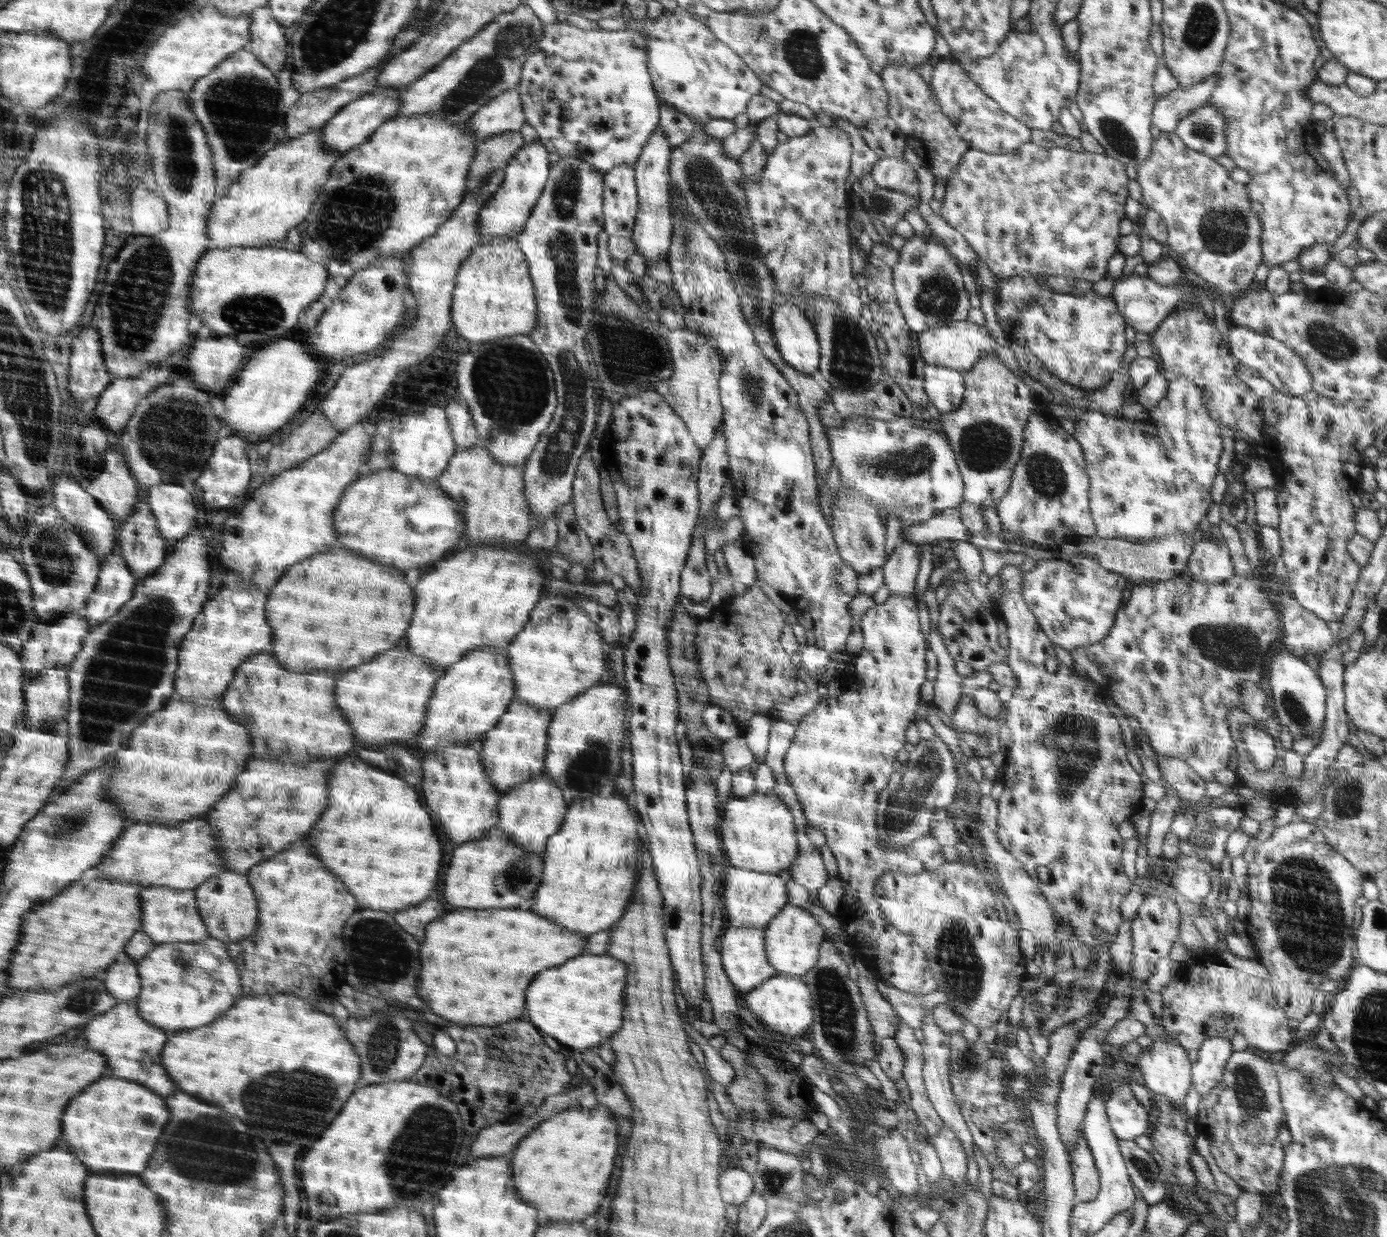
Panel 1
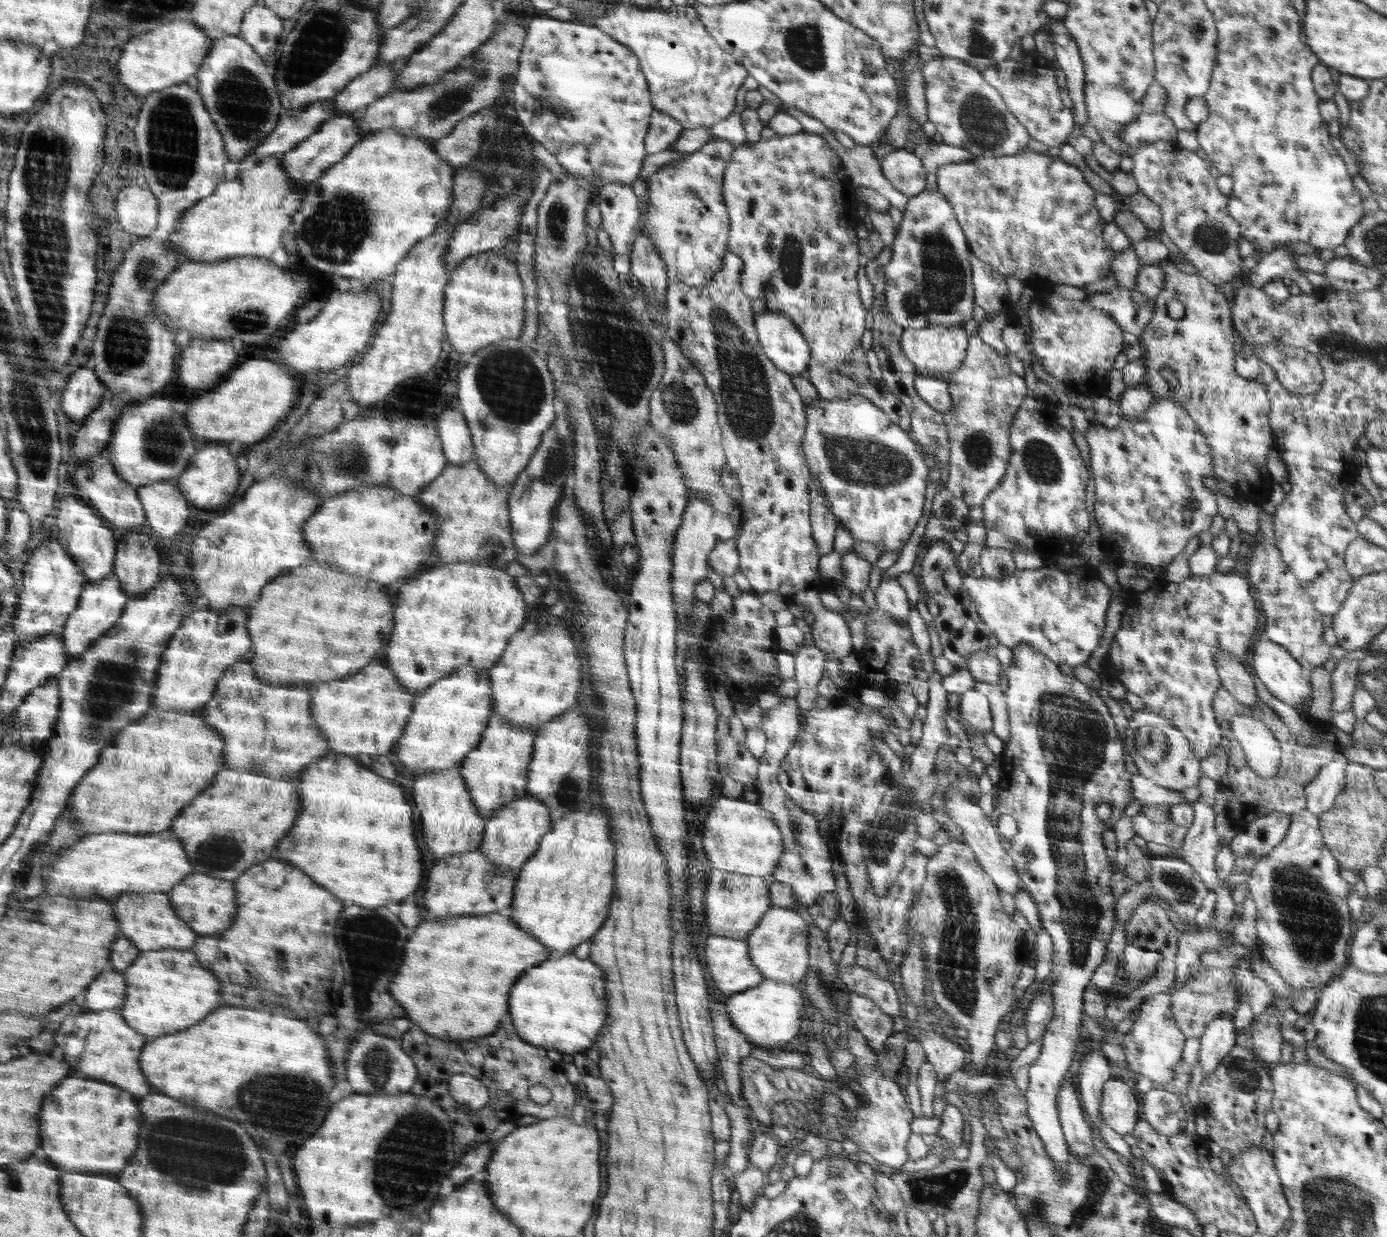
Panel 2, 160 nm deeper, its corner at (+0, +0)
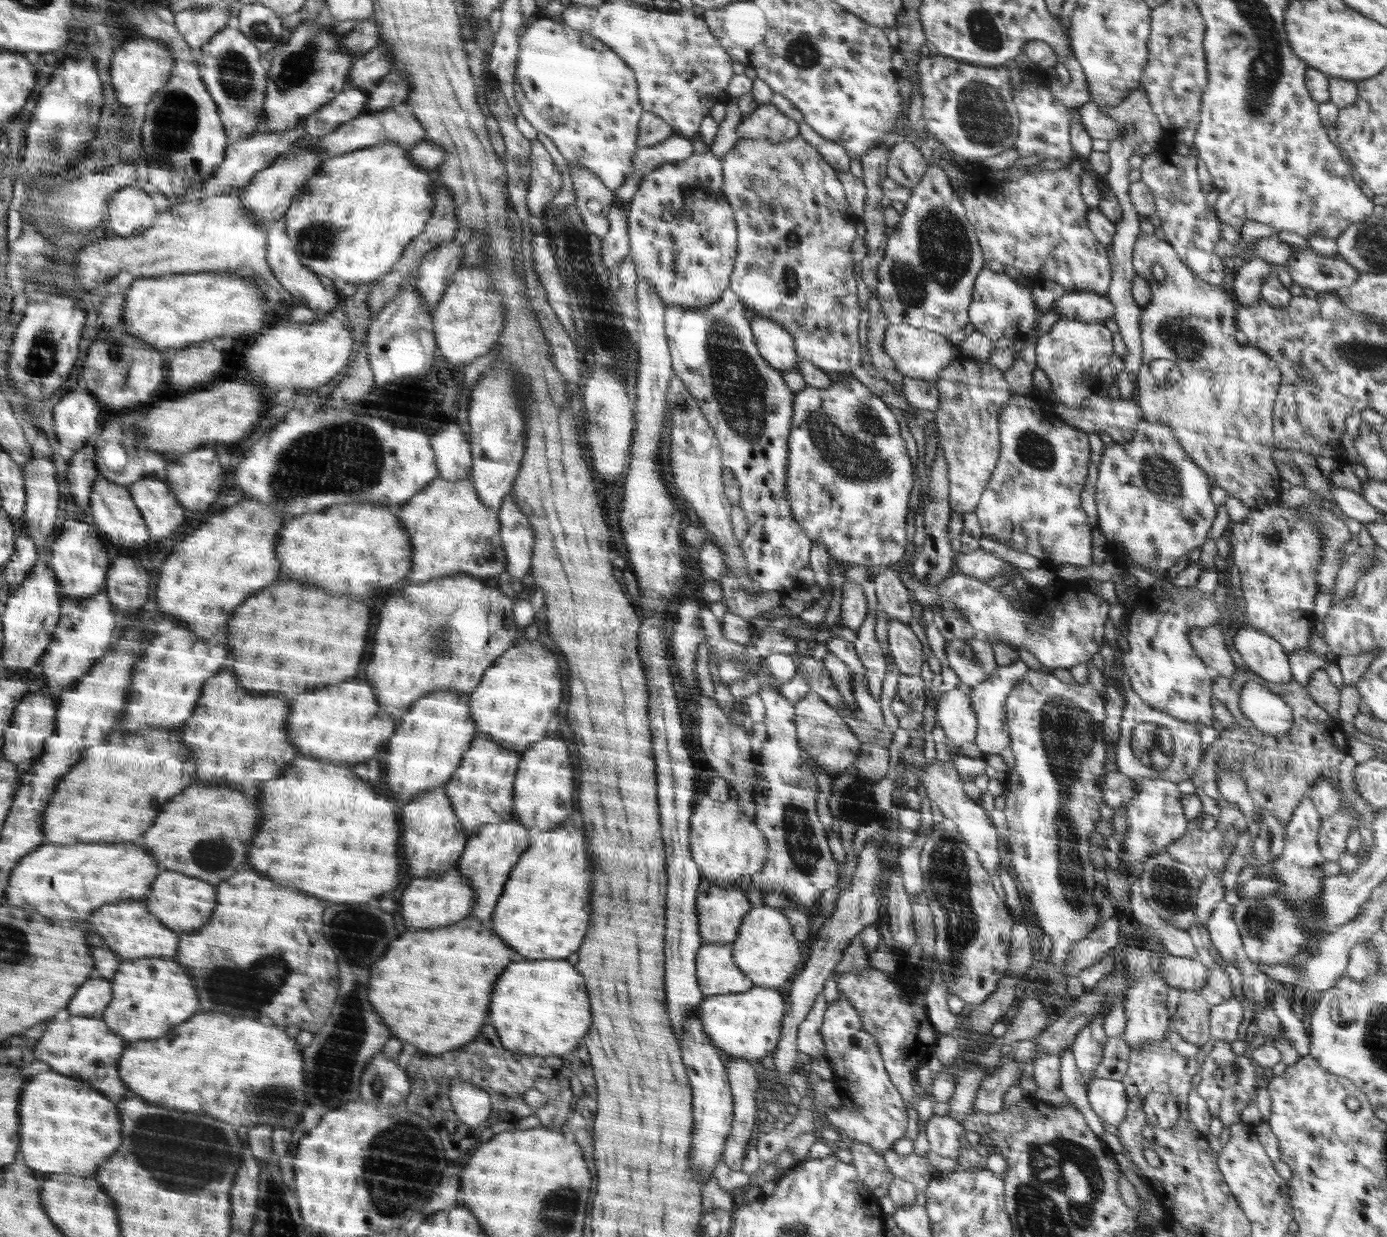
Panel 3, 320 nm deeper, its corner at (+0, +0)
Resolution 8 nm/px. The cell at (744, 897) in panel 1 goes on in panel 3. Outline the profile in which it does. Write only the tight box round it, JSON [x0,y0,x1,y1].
[696,880,750,944]

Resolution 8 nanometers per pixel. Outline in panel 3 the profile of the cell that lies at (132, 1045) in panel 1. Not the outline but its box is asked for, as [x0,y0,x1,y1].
[33,1013,130,1102]

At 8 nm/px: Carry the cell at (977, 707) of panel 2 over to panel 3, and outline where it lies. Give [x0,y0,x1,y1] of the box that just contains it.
[936,685,978,747]

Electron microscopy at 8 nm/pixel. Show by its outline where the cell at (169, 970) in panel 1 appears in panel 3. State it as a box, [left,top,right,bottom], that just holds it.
[99,956,199,1042]

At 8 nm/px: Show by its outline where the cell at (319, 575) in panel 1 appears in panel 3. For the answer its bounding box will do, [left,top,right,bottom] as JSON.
[224,578,370,697]

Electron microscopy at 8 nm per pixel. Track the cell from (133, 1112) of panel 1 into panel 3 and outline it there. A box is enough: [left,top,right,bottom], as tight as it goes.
[19,1070,121,1176]

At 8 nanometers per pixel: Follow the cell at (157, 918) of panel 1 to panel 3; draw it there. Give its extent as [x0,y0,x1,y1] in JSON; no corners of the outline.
[88,900,179,961]

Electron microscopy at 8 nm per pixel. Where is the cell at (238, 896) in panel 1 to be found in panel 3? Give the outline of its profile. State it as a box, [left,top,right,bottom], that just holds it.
[142,870,218,935]

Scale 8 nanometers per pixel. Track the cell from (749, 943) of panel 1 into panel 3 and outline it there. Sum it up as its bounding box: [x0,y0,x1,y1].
[696,943,754,996]

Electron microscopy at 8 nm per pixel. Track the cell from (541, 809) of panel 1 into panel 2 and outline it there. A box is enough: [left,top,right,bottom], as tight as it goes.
[478,793,554,872]

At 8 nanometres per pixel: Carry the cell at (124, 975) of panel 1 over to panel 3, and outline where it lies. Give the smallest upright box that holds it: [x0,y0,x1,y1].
[67,975,112,1016]

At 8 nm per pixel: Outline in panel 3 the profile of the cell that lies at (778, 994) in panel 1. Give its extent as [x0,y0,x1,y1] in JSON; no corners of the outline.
[697,986,786,1067]

